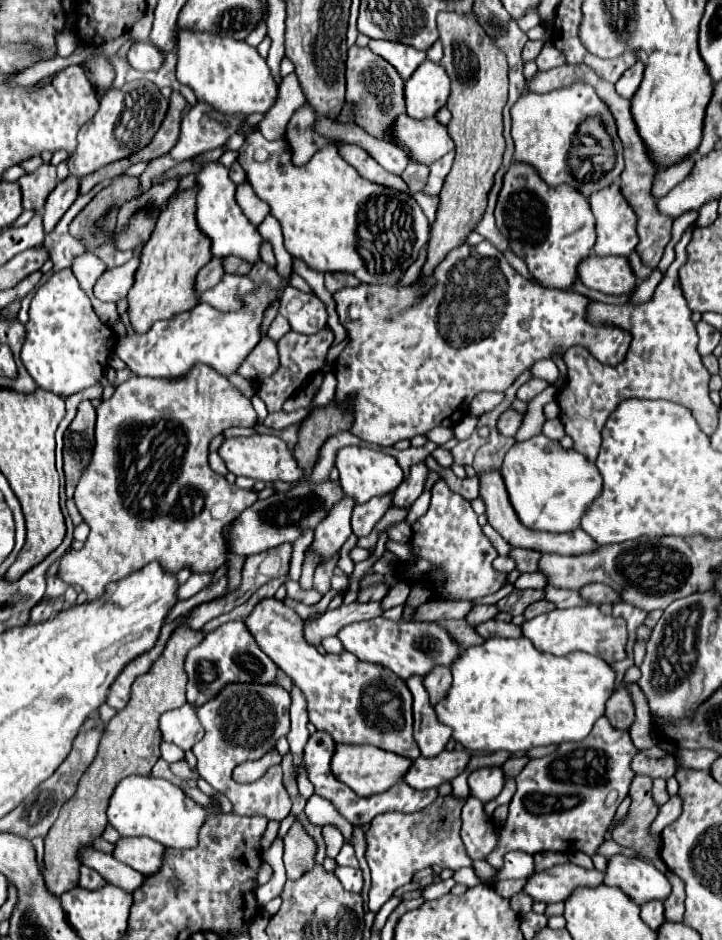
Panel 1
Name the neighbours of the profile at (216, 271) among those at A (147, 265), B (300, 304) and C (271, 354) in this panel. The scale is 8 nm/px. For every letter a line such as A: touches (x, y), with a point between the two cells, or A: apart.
A: touches (197, 275)
B: apart
C: apart

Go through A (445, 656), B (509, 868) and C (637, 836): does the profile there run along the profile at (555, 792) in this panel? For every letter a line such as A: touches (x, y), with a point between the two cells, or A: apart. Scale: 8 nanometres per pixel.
A: apart
B: touches (514, 850)
C: touches (630, 784)

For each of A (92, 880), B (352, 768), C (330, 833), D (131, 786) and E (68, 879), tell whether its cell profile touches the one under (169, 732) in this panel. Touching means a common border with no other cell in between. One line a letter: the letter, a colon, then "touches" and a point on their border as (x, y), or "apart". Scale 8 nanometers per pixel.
A: apart
B: apart
C: apart
D: apart
E: touches (162, 714)

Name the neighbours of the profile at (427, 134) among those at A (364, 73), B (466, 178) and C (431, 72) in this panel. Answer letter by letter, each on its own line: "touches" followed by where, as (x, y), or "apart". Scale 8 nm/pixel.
A: touches (392, 128)
B: touches (450, 137)
C: touches (418, 118)

